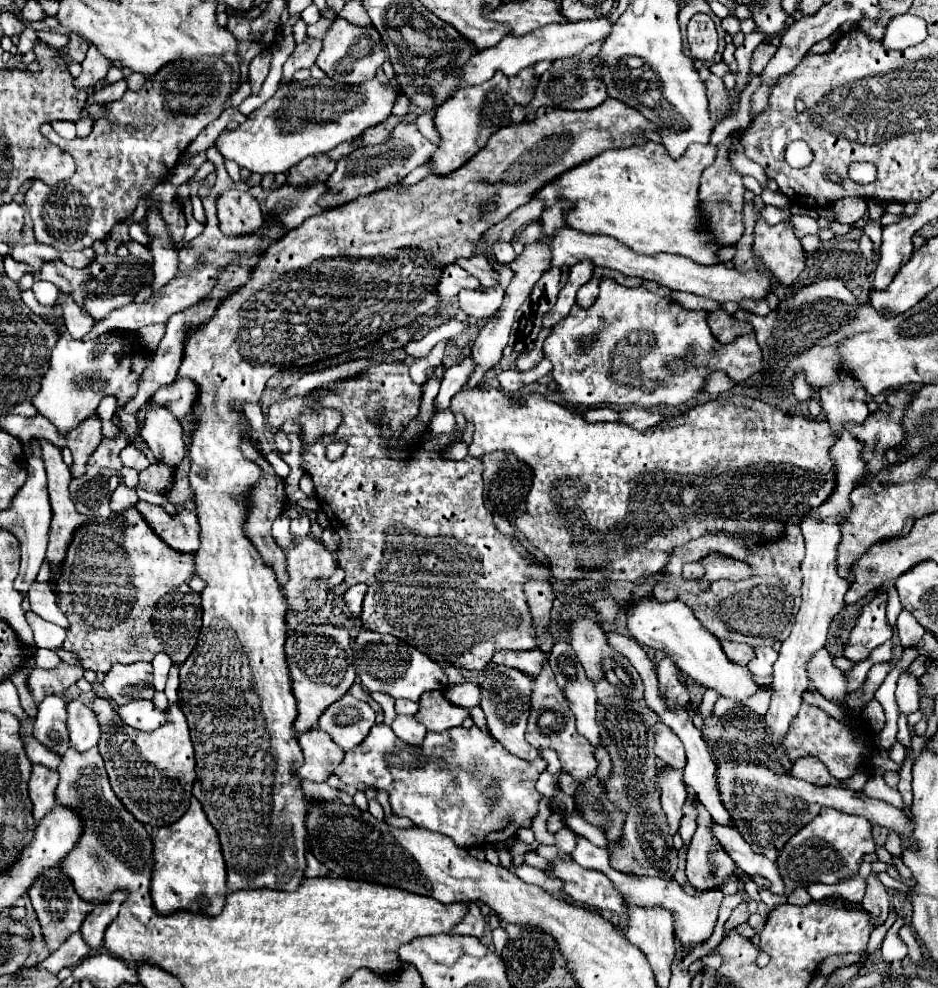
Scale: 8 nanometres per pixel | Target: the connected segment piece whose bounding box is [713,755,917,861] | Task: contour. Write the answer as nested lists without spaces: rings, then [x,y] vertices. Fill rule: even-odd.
[[[713,755],[717,765],[717,789],[721,793],[721,803],[725,809],[729,809],[733,817],[733,825],[741,833],[741,837],[751,845],[755,853],[761,853],[775,861],[783,845],[793,837],[799,829],[803,829],[819,811],[821,807],[833,807],[851,815],[861,815],[869,819],[869,823],[877,823],[881,827],[887,827],[889,831],[895,831],[903,847],[917,849],[913,837],[911,837],[911,821],[905,817],[901,809],[895,809],[893,805],[887,805],[877,799],[869,799],[865,793],[855,793],[843,787],[815,787],[807,781],[795,779],[793,775],[775,773],[773,769],[759,765],[759,763],[747,763],[747,761],[733,761],[727,755]]]

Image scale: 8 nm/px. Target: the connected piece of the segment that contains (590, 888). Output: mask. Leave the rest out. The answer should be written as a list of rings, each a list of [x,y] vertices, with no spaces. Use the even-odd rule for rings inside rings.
[[[555,859],[553,871],[547,875],[559,877],[565,883],[563,891],[569,893],[577,903],[593,905],[601,911],[615,911],[619,914],[620,928],[623,930],[627,927],[627,909],[623,907],[621,895],[617,895],[617,889],[613,889],[613,883],[603,873],[583,869],[575,861]]]

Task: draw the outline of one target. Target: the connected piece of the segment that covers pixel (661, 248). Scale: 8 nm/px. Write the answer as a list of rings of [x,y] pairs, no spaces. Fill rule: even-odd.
[[[645,143],[645,145],[631,145],[625,149],[607,149],[601,155],[589,159],[587,163],[581,163],[569,171],[565,171],[561,177],[557,177],[553,183],[545,185],[541,191],[537,191],[535,199],[543,199],[547,207],[551,207],[557,197],[565,197],[573,201],[573,209],[565,213],[567,223],[583,233],[599,233],[615,237],[617,241],[629,245],[633,251],[643,255],[657,255],[657,253],[671,253],[671,255],[683,255],[689,257],[695,263],[701,265],[717,265],[725,263],[719,261],[717,251],[721,245],[717,239],[707,231],[705,217],[701,217],[699,211],[699,177],[703,169],[707,169],[717,155],[717,147],[713,145],[691,145],[681,159],[671,159],[667,149],[661,143]]]

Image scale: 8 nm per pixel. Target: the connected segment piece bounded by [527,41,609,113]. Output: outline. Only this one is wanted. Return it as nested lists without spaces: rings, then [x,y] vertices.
[[[597,41],[593,45],[587,45],[585,51],[577,53],[577,57],[565,57],[565,59],[557,59],[555,63],[551,63],[551,67],[539,77],[539,85],[535,89],[535,99],[531,101],[531,105],[527,107],[527,113],[539,107],[557,107],[557,109],[593,109],[597,105],[601,105],[609,95],[605,89],[605,83],[601,81],[601,77],[593,75],[595,65],[597,65],[597,55],[601,51],[603,41]]]

